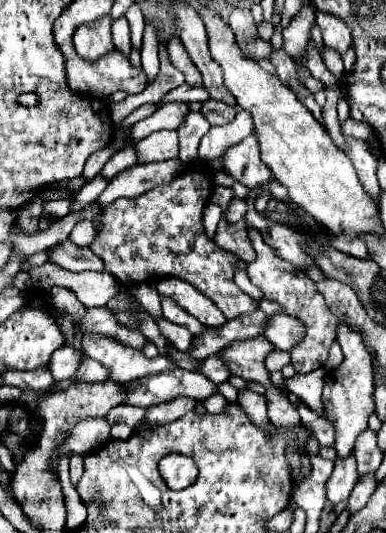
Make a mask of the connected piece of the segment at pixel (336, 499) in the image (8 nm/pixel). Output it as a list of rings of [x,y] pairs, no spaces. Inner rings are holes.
[[[346,457],[346,459],[336,459],[334,461],[334,471],[326,483],[326,493],[328,493],[328,501],[332,501],[334,505],[344,501],[346,497],[350,497],[354,485],[358,481],[358,471],[356,471],[356,461],[354,457]]]

